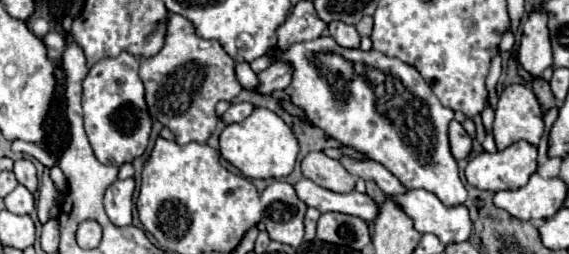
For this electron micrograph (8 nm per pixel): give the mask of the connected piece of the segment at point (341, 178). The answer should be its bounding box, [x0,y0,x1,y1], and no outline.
[301,152,355,192]

